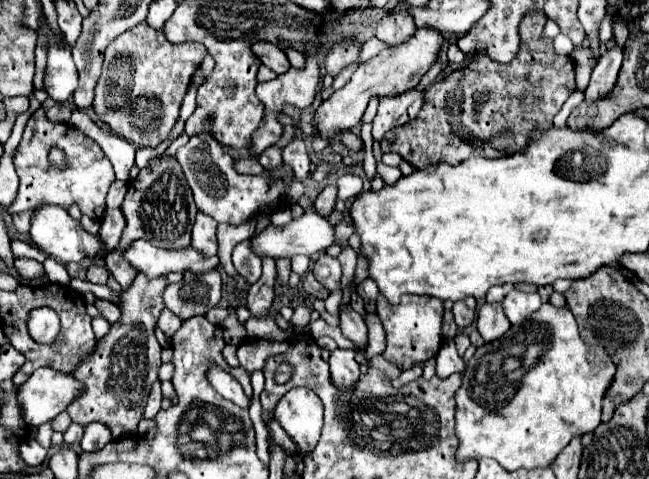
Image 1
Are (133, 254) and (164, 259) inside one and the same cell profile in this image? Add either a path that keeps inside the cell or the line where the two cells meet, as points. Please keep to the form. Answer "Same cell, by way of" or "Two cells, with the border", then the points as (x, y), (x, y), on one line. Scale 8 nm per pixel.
Same cell, by way of (148, 259)

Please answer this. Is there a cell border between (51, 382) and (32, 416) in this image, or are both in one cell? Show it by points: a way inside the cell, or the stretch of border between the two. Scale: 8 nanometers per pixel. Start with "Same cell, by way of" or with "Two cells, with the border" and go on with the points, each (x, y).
Same cell, by way of (47, 399)

